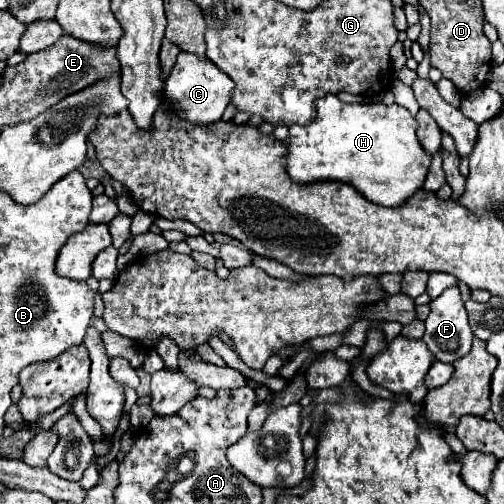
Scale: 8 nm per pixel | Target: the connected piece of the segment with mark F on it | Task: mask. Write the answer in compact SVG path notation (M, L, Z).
M450 286L442 296L438 296L436 300L430 302L430 316L426 318L426 332L424 332L422 340L428 344L428 350L432 352L432 356L436 360L452 364L470 352L472 338L474 338L474 334L472 334L470 324L468 324L468 314L464 308L460 288Z

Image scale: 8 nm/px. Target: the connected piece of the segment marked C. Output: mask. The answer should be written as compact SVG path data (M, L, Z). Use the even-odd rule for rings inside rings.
M190 52L178 54L178 60L170 72L170 78L164 84L164 94L172 106L172 116L186 118L190 122L200 122L200 124L216 122L222 118L222 114L230 102L232 90L234 90L234 82L230 78L226 78L226 74L222 70L218 70L218 66L214 66L210 60L198 58L196 54L190 54Z

